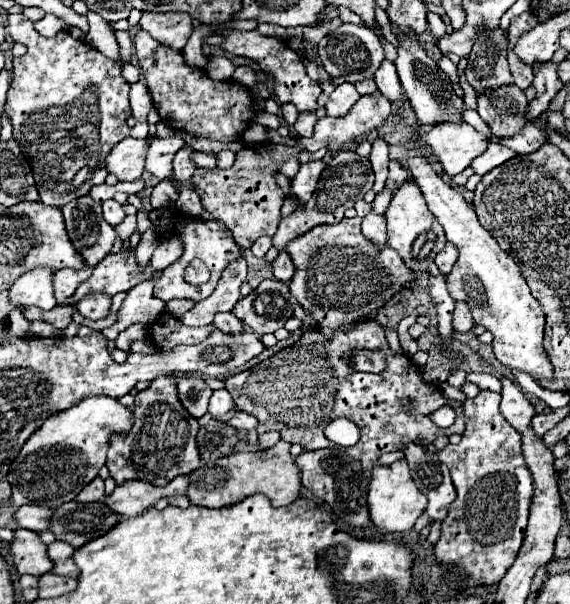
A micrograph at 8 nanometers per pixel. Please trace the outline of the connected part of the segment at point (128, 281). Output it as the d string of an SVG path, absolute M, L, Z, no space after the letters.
M119 251L115 255L107 255L91 273L83 285L73 293L73 303L79 303L81 297L87 297L89 293L105 293L105 295L115 295L119 291L127 291L135 287L137 283L151 279L153 277L153 267L149 265L147 269L139 271L135 257L127 255L127 251Z

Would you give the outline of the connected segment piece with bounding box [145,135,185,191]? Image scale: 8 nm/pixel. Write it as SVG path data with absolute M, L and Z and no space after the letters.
M155 137L151 139L151 145L147 149L147 161L145 161L145 169L155 175L159 181L163 179L171 179L173 187L177 191L181 191L181 183L177 179L173 179L173 157L175 153L185 145L185 141L181 137L169 137L169 139L161 139Z

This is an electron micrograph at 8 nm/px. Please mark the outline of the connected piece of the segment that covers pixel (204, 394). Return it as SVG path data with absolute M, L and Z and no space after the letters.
M183 377L177 381L177 391L179 391L179 399L183 403L183 407L195 417L199 419L201 415L207 413L207 403L211 397L211 389L207 387L207 383L199 377Z

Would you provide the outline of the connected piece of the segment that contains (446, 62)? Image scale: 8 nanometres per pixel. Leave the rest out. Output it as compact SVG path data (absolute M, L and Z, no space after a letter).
M441 55L439 59L437 59L437 63L439 63L439 67L441 67L441 71L445 71L449 77L451 77L451 81L453 81L453 89L455 89L455 93L457 95L463 95L463 91L461 91L461 87L457 87L457 75L455 75L455 71L457 71L457 65L449 59L449 57L445 57L445 55Z

